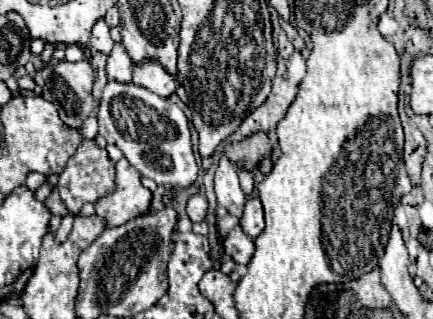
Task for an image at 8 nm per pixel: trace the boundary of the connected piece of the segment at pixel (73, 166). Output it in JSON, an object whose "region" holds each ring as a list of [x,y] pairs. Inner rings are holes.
{"region":[[[83,139],[83,143],[77,149],[77,153],[67,161],[65,171],[59,175],[57,191],[61,195],[61,201],[65,203],[67,213],[61,217],[61,227],[55,233],[57,241],[65,241],[67,239],[67,235],[71,231],[71,225],[73,225],[73,219],[79,213],[79,209],[83,207],[83,203],[87,203],[87,201],[95,203],[101,195],[113,191],[113,187],[115,187],[115,165],[109,159],[107,149],[97,147],[93,139]]]}

